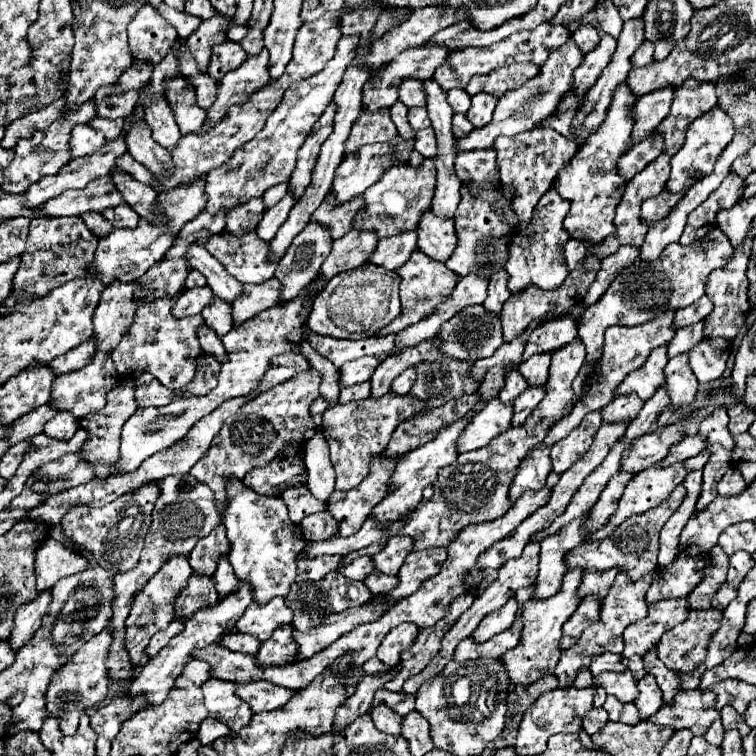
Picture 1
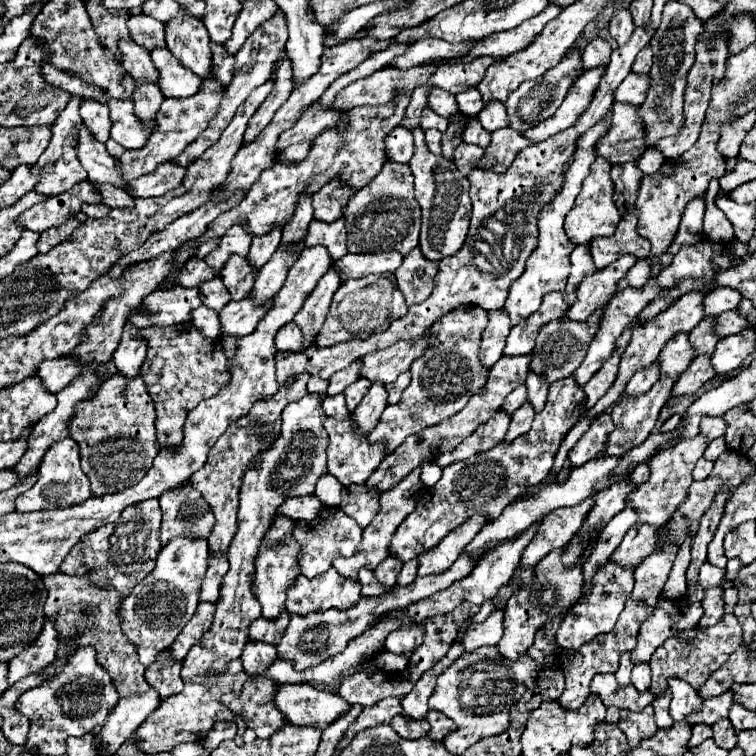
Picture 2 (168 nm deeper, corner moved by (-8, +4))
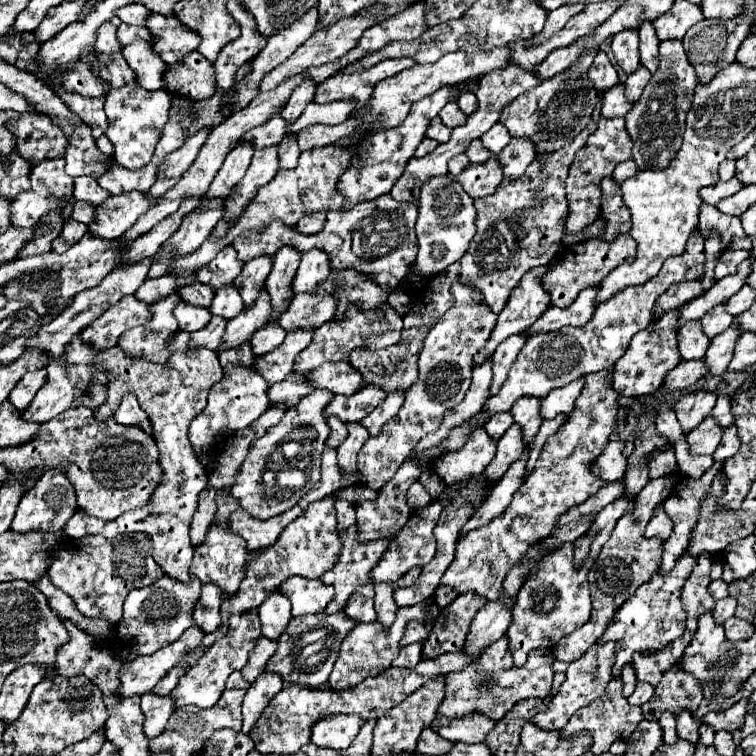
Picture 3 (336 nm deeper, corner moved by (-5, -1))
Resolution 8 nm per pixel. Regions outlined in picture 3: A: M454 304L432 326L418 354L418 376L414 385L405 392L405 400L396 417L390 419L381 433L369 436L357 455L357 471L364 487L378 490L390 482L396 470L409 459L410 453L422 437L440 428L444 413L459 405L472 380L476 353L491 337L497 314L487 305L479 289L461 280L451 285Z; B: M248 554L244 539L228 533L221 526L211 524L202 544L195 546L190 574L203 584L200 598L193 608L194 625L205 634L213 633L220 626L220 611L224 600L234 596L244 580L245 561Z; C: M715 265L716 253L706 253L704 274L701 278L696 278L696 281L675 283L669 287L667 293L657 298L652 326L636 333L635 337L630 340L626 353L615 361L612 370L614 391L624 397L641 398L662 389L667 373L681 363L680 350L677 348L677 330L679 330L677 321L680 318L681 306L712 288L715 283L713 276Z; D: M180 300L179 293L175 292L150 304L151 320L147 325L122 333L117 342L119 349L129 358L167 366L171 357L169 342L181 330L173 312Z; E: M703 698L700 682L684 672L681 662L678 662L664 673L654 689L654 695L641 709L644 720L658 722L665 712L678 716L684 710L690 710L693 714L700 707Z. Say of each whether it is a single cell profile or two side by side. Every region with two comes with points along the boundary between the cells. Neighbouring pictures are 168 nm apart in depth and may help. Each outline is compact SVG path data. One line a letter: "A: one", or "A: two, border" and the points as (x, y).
A: one
B: two, border (203, 585), (211, 582), (219, 589), (225, 599)
C: two, border (680, 307), (672, 308), (654, 319)
D: one
E: one

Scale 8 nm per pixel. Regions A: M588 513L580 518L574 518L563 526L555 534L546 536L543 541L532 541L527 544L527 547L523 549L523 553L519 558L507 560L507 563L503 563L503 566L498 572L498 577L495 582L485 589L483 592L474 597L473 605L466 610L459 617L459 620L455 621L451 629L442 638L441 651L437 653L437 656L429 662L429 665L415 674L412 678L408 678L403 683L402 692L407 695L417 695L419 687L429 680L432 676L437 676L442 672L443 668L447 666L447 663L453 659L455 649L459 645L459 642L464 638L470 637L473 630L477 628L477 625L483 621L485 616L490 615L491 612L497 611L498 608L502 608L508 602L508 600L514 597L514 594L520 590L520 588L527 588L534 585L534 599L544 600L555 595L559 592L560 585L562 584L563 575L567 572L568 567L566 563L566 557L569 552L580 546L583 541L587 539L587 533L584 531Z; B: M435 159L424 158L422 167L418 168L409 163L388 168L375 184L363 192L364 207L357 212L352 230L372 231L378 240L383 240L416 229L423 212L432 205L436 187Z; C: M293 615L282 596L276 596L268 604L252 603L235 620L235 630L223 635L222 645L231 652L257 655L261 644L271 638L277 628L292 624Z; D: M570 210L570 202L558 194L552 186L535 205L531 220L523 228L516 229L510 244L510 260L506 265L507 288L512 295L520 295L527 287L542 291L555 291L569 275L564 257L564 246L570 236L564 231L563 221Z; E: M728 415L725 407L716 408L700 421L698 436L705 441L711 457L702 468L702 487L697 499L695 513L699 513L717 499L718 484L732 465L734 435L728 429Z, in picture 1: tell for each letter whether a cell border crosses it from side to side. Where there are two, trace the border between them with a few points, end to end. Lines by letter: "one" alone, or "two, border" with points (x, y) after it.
A: two, border (540, 541), (539, 561), (534, 584)
B: one
C: two, border (235, 630), (250, 634), (261, 643)
D: one
E: one

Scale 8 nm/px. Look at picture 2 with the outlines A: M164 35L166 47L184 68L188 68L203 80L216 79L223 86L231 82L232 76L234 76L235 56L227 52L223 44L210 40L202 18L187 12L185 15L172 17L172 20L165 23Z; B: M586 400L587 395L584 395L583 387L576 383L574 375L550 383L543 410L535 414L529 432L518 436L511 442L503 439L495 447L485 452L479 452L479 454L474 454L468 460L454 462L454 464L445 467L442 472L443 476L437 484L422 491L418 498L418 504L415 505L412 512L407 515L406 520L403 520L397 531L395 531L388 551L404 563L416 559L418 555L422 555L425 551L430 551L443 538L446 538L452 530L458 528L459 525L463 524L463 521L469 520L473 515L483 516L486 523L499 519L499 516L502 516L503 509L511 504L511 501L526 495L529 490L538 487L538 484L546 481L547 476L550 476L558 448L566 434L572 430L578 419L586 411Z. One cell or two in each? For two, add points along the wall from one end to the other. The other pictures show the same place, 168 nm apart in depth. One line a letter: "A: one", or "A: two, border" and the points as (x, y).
A: two, border (211, 41), (209, 43), (212, 59), (211, 71), (216, 78)
B: one

